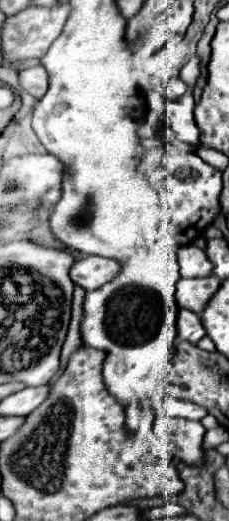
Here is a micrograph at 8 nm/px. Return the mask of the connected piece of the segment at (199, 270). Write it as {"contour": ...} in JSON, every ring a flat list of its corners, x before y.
{"contour":[[185,244,179,246,177,250,177,262,179,262,179,272,183,278,201,278,201,276,211,276,211,262,207,260,205,252,197,248,195,244]]}

